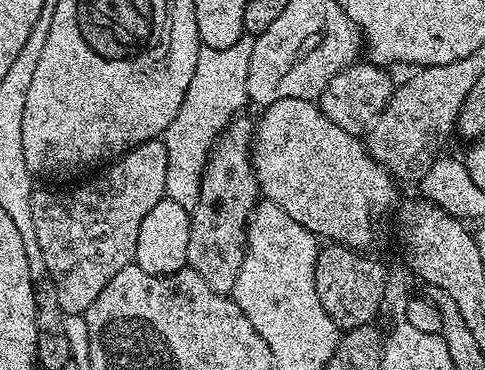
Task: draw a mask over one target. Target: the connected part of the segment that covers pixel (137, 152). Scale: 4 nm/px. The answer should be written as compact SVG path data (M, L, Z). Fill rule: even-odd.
M161 140L134 146L126 154L120 154L102 171L100 178L75 186L71 194L67 190L39 190L31 195L33 228L37 232L35 246L43 257L43 266L57 288L57 300L63 313L68 316L86 315L89 304L97 300L101 288L121 272L121 268L132 265L137 252L137 232L141 232L141 220L149 213L153 204L161 201L166 193L165 171L169 169L169 156Z

